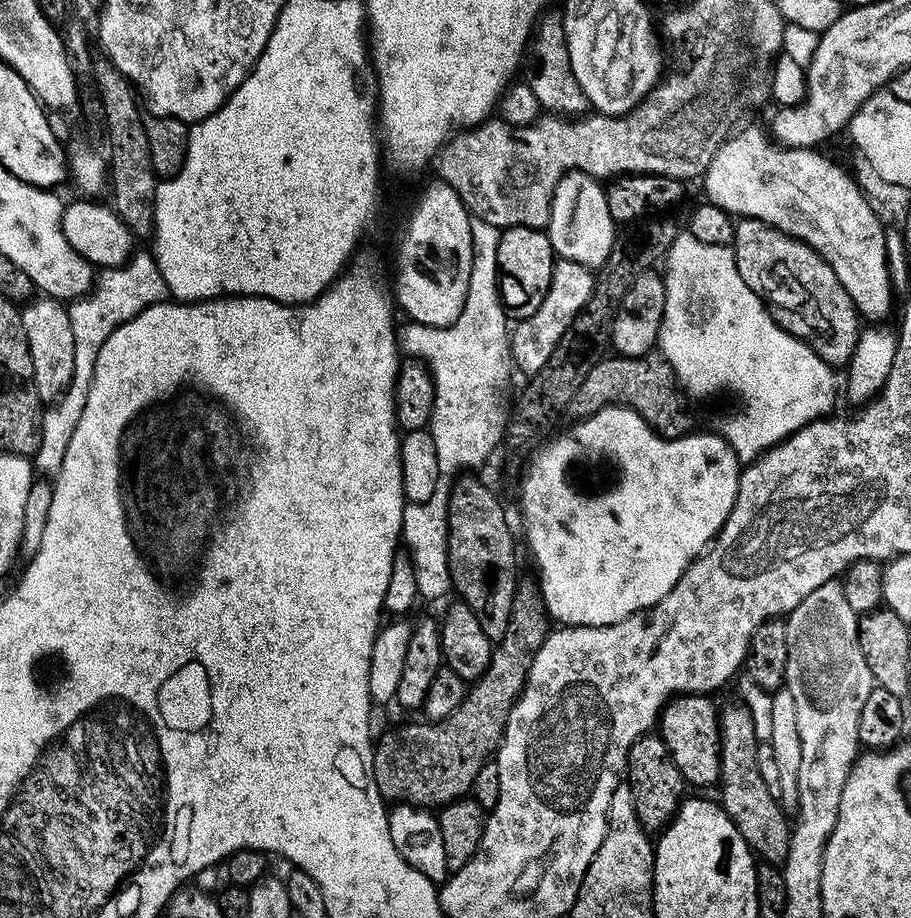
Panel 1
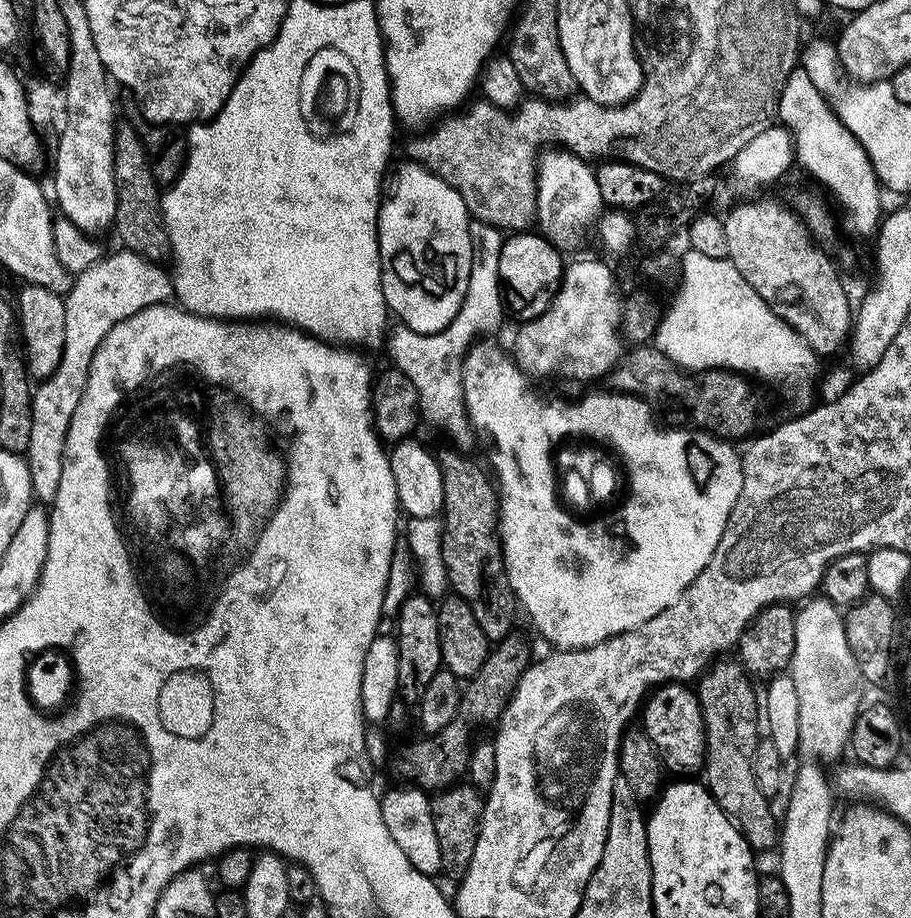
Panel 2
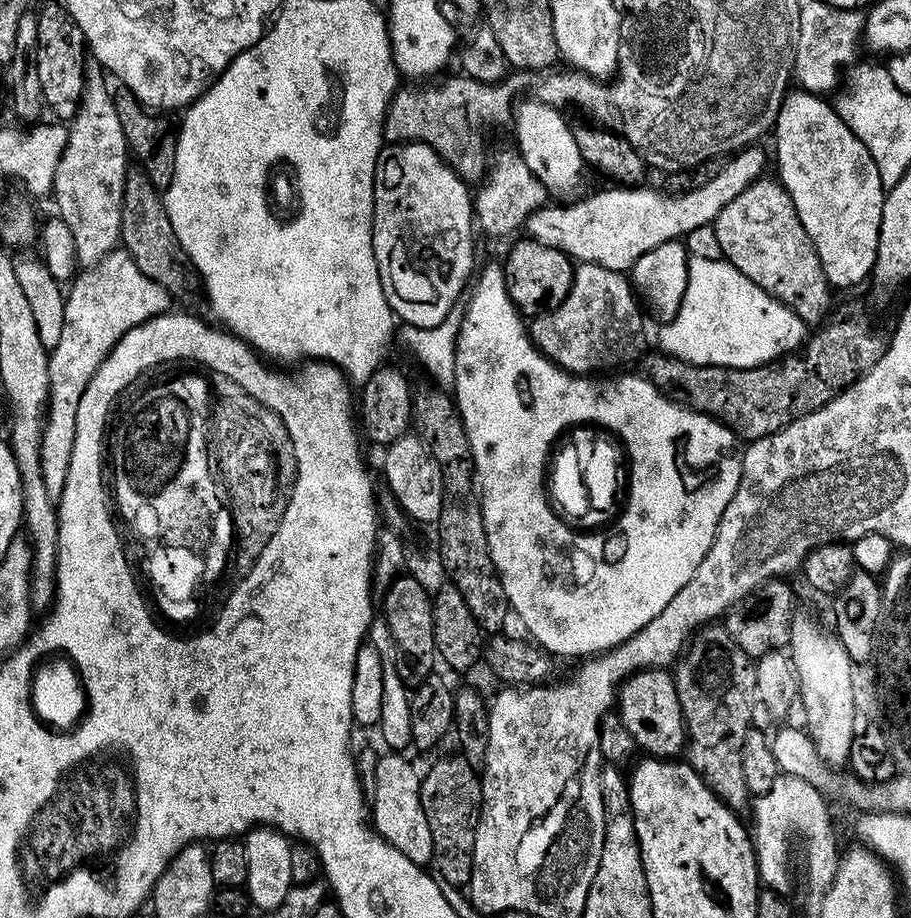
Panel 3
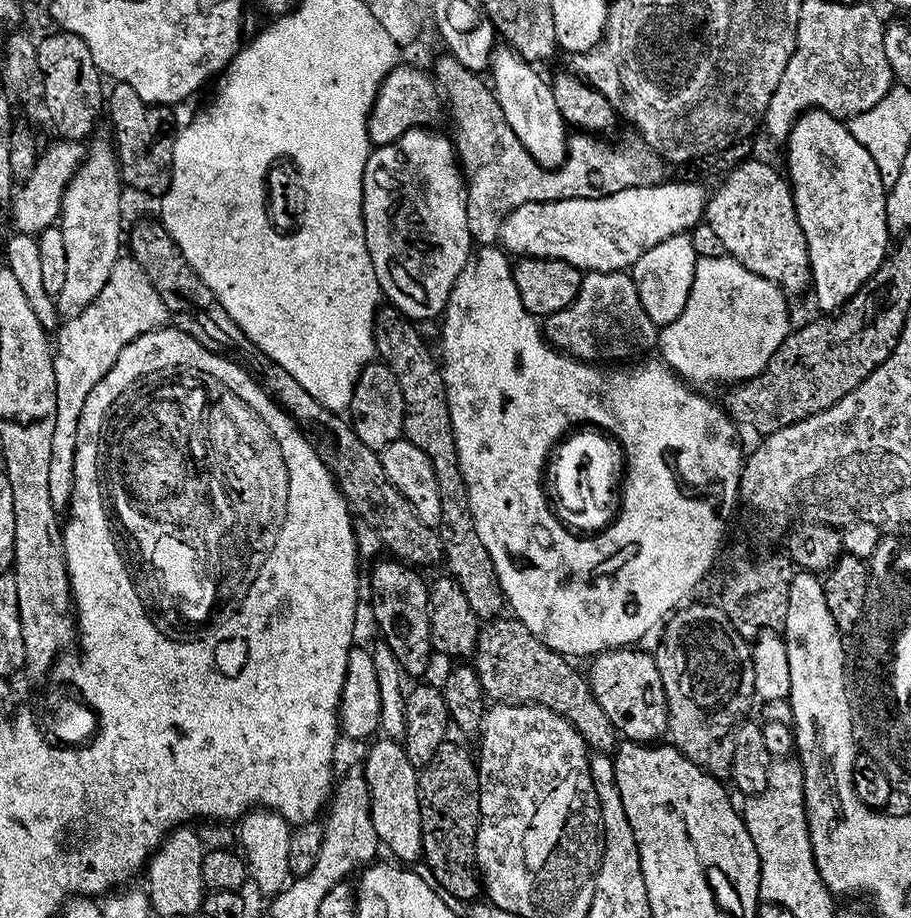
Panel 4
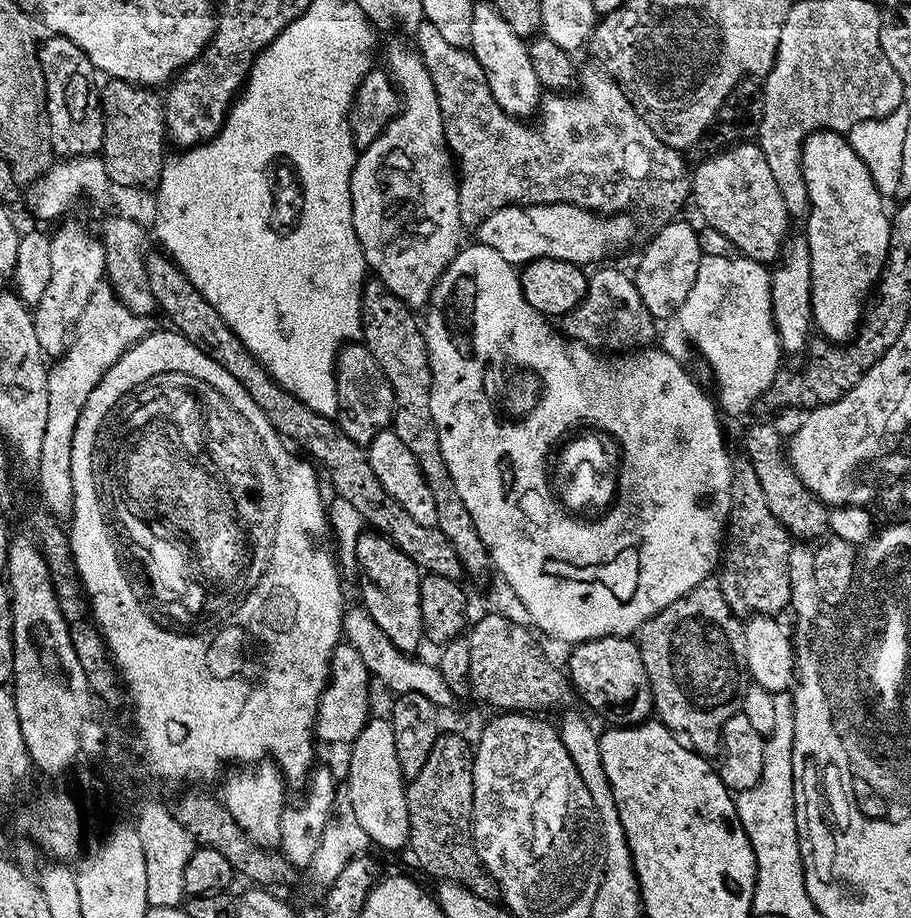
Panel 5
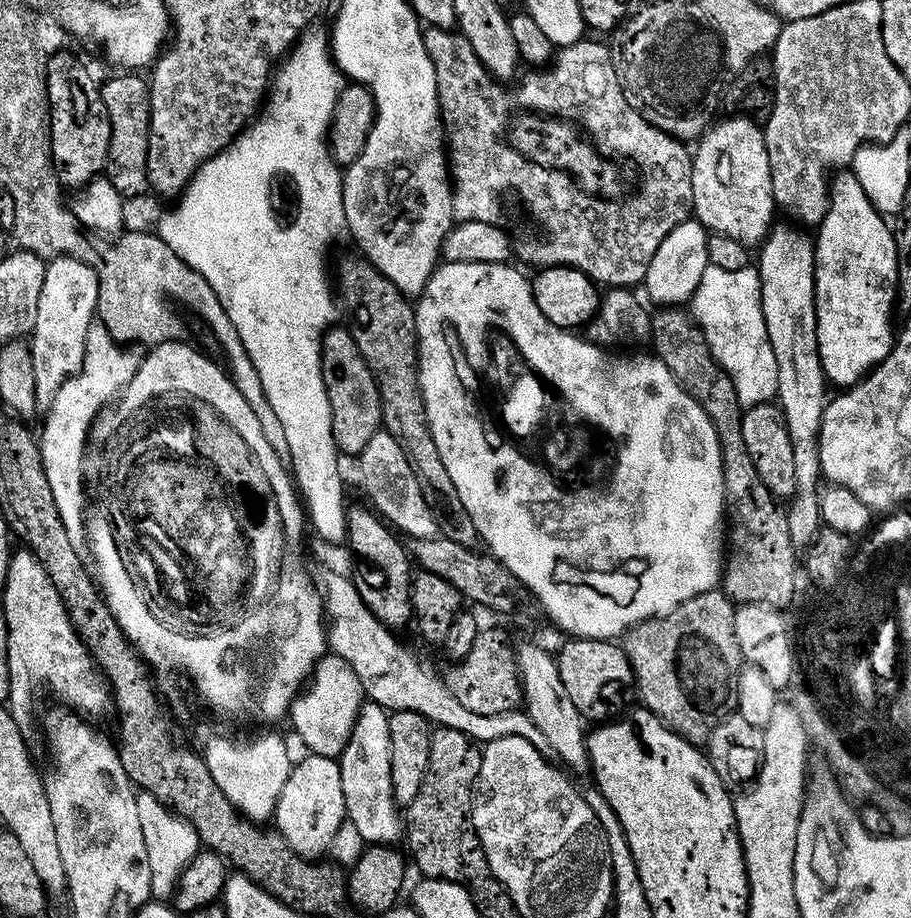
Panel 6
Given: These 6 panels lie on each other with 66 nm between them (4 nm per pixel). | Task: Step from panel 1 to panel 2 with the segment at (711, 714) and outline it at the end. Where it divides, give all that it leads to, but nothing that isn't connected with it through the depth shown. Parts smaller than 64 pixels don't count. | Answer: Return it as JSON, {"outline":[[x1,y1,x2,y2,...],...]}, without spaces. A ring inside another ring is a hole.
{"outline":[[669,682,660,685,642,705,642,729,656,748,660,762,670,773,696,774,703,769,706,738,704,737,704,712,695,691,687,683]]}

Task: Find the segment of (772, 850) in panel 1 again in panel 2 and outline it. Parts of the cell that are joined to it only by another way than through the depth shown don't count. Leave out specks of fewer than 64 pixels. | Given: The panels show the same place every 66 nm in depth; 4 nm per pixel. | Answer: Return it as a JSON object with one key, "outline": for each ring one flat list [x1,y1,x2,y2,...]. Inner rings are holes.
{"outline":[[720,658,708,665,698,677,694,691,700,700,700,708,704,712,704,737,706,750,704,751,704,766,702,780,708,793,715,798,718,806,730,818,730,822,744,836,745,842,757,853,767,848,775,849,778,844,778,818,772,814,769,797,758,790,758,782,754,778,752,759,756,753,756,745,762,739,762,712,758,707,758,692,752,689,750,679,739,659]]}

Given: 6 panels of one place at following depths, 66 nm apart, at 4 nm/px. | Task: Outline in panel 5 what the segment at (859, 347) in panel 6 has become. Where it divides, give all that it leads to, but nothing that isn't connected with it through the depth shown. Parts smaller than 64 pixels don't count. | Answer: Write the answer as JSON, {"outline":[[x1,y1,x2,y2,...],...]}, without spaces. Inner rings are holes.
{"outline":[[821,130,810,133,800,151,800,165,810,211,806,217,809,258,812,263,812,317,819,335,829,342,847,342,856,335,862,320,860,303,864,295,873,291,888,259,892,244,892,226,889,213,884,213,885,197,874,186,870,170,858,158,851,143,841,133]]}

